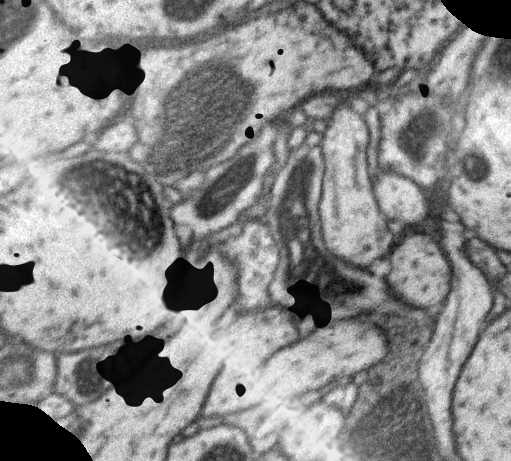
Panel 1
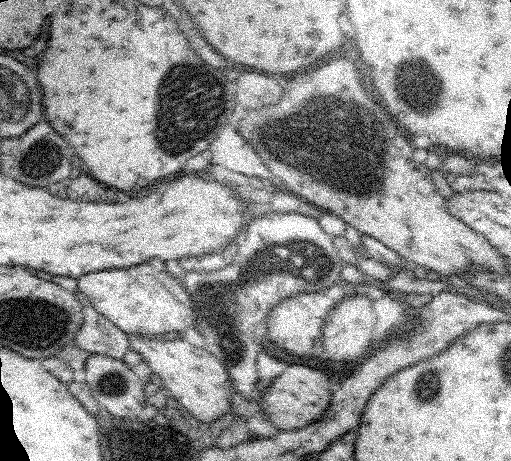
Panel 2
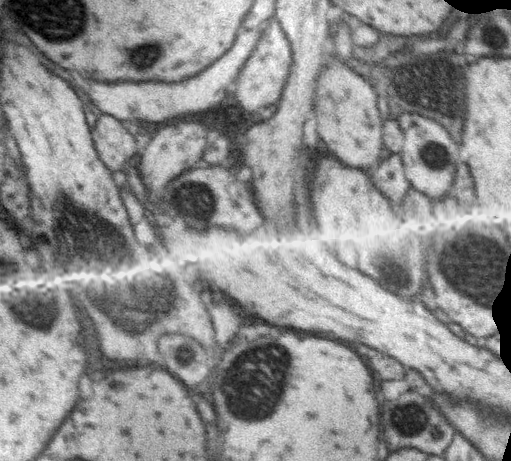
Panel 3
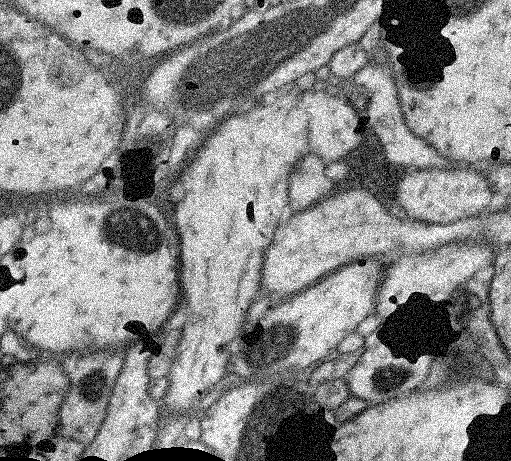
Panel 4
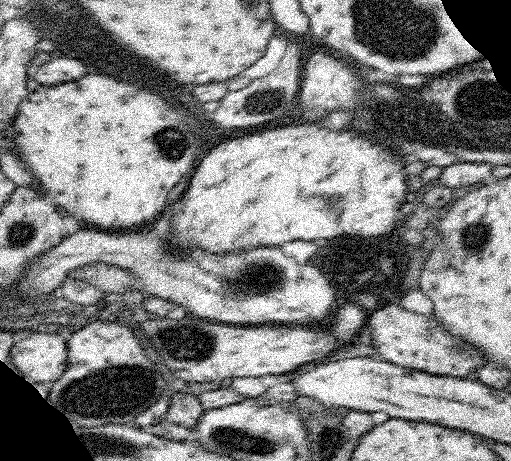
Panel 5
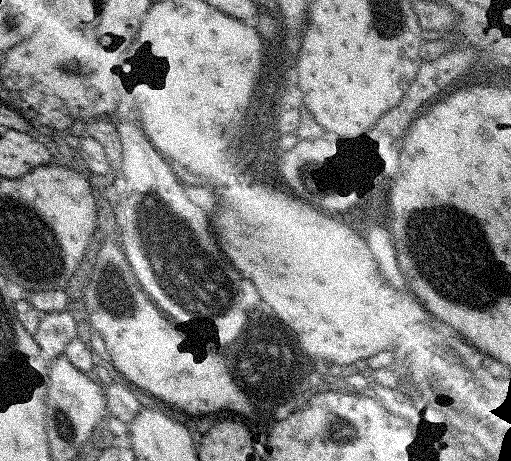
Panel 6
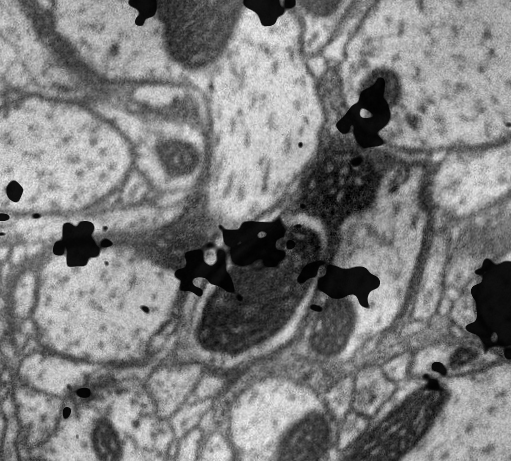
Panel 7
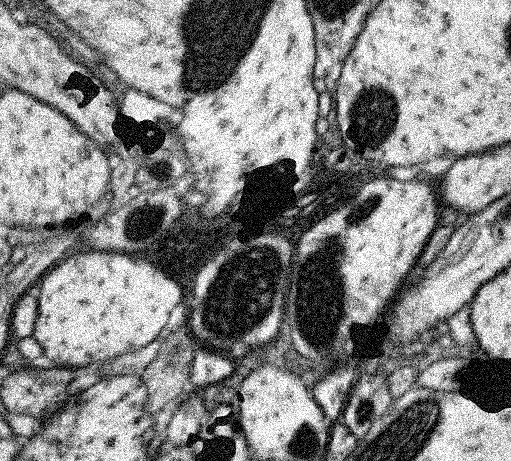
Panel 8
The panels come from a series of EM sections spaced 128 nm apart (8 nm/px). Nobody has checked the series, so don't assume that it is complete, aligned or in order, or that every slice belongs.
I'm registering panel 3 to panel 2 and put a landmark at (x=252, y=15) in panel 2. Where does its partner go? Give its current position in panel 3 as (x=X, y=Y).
(x=159, y=443)

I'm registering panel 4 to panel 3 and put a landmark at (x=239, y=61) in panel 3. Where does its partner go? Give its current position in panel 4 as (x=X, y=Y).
(x=440, y=176)

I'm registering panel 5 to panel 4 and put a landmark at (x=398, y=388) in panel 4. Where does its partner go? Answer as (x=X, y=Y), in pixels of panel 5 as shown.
(x=217, y=452)

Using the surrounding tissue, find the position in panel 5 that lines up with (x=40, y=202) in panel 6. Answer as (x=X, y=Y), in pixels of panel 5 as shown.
(x=102, y=364)

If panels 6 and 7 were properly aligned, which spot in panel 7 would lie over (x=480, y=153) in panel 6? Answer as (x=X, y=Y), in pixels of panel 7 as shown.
(x=97, y=9)

